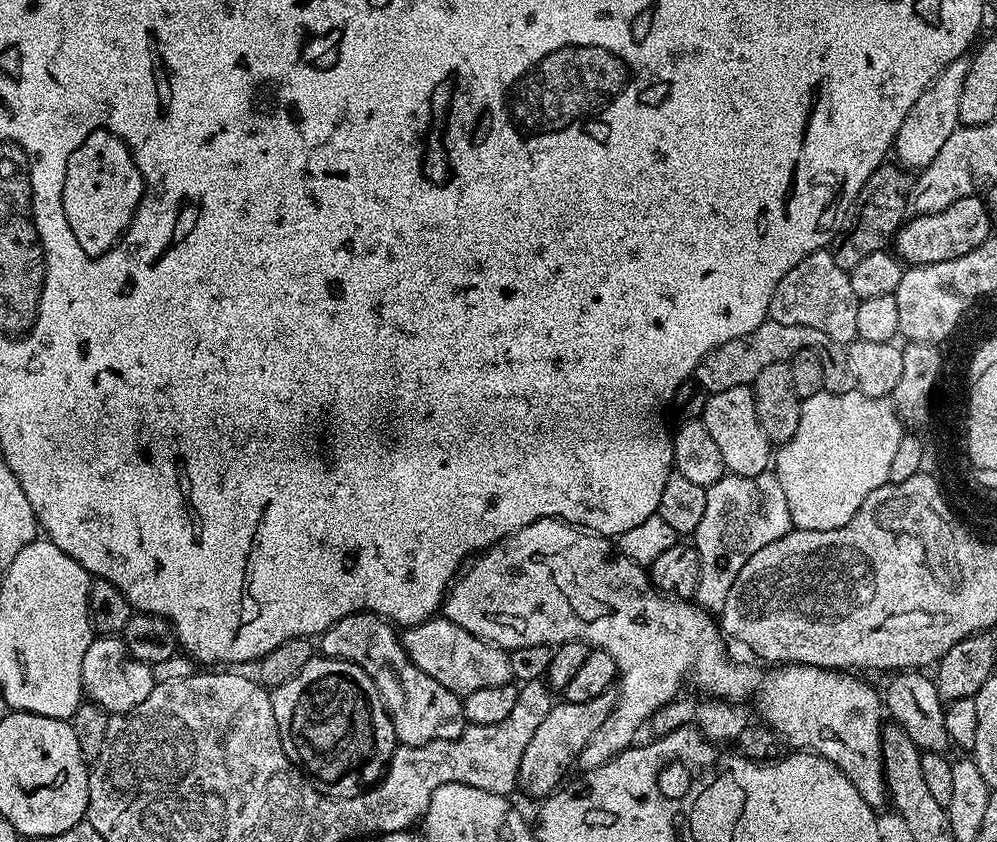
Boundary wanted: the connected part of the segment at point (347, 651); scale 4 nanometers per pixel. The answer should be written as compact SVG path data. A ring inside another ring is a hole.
M355 612L326 629L319 637L318 648L323 655L354 662L370 674L392 718L396 739L401 745L417 748L435 740L458 738L466 727L463 699L423 672L408 657L404 641L398 632L396 636L395 631L397 629L383 616L375 616L373 612Z

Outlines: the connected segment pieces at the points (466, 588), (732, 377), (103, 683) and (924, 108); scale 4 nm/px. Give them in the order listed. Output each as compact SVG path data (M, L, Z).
M545 518L530 522L530 526L526 526L522 530L518 530L514 535L508 536L505 540L501 540L499 544L493 544L487 552L479 553L463 569L462 575L451 585L450 591L444 598L442 605L442 616L445 620L453 620L458 626L462 626L466 630L470 630L470 634L480 636L483 640L489 640L490 643L496 644L499 648L511 650L513 648L521 648L522 646L538 646L539 644L551 644L553 646L562 644L566 640L583 640L589 646L595 646L599 651L610 654L610 658L614 658L616 670L618 673L618 691L616 692L616 705L612 708L610 718L606 718L606 722L602 722L602 726L594 734L590 734L590 742L586 742L586 746L582 750L578 764L584 767L584 770L595 770L598 766L602 766L606 762L610 762L620 752L633 747L636 731L639 730L640 724L647 725L655 716L656 711L662 706L673 703L677 699L676 696L680 692L680 683L683 682L684 676L689 676L698 687L712 698L727 698L732 702L748 702L752 699L756 703L756 712L761 716L763 723L776 733L777 737L785 745L789 744L789 749L799 750L802 752L812 752L815 756L826 758L834 766L838 766L838 770L842 770L846 774L846 778L858 790L858 794L862 794L862 798L867 802L873 810L880 810L883 804L886 804L886 781L884 779L884 759L882 758L882 749L880 748L880 729L882 727L882 719L880 720L880 712L882 716L882 696L879 691L876 692L864 680L859 680L859 675L849 674L844 670L833 670L830 668L819 668L818 666L810 666L809 664L782 664L779 666L768 666L764 668L755 668L752 664L731 664L728 656L724 653L725 637L722 635L721 629L718 627L717 621L705 609L701 608L695 602L688 600L677 600L673 597L658 592L656 587L652 585L651 575L646 571L645 565L635 564L630 558L621 556L614 551L605 537L585 530L583 527L575 524L569 524L565 521L555 518Z
M771 318L763 320L750 334L742 334L738 338L730 338L730 342L722 342L710 354L702 358L696 367L694 380L705 392L711 394L722 390L734 390L734 386L752 385L766 370L766 366L774 366L774 362L787 362L798 350L814 350L818 358L822 358L822 374L824 375L824 391L833 394L846 394L856 388L854 370L850 370L848 349L843 344L834 342L822 330L814 330L810 326L786 326L786 322L774 322Z
M97 635L86 650L86 658L82 658L80 686L83 695L109 714L129 712L138 706L138 702L146 702L153 683L152 665L133 660L119 635Z
M964 58L947 64L932 79L932 84L926 86L926 90L918 98L918 102L914 102L914 106L910 106L910 114L906 114L906 122L902 122L894 145L895 159L905 169L919 170L930 166L930 162L934 162L938 150L942 150L946 138L950 138L950 134L954 134L954 130L961 127L958 118L958 102L962 98L962 86L966 82L968 65L969 61Z

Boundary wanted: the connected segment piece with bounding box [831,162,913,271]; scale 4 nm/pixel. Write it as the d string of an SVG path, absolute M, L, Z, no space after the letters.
M896 162L881 164L874 174L870 174L870 178L866 178L856 199L860 210L854 228L846 235L837 235L832 244L831 254L838 266L851 271L862 258L883 251L895 239L908 212L907 198L912 192L912 182L913 177Z

